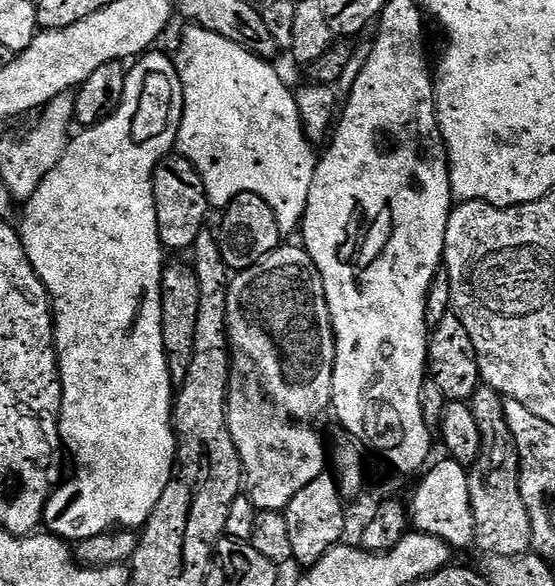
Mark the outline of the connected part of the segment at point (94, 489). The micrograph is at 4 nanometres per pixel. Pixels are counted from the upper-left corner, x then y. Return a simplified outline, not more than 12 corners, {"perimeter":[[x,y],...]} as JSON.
{"perimeter":[[149,52],[23,203],[60,441],[47,533],[147,522],[178,466]]}

